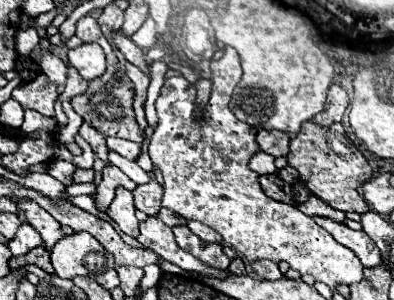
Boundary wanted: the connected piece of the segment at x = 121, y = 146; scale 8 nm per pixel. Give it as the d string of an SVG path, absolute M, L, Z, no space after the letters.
M106 138L106 144L108 144L108 150L114 150L114 152L118 152L120 156L124 156L128 160L136 160L142 152L142 146L138 146L136 142L130 142L130 140Z

